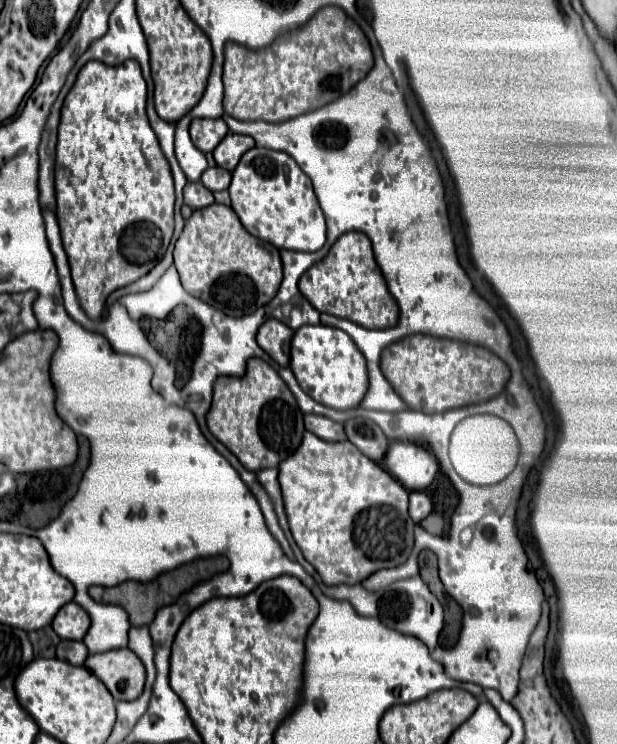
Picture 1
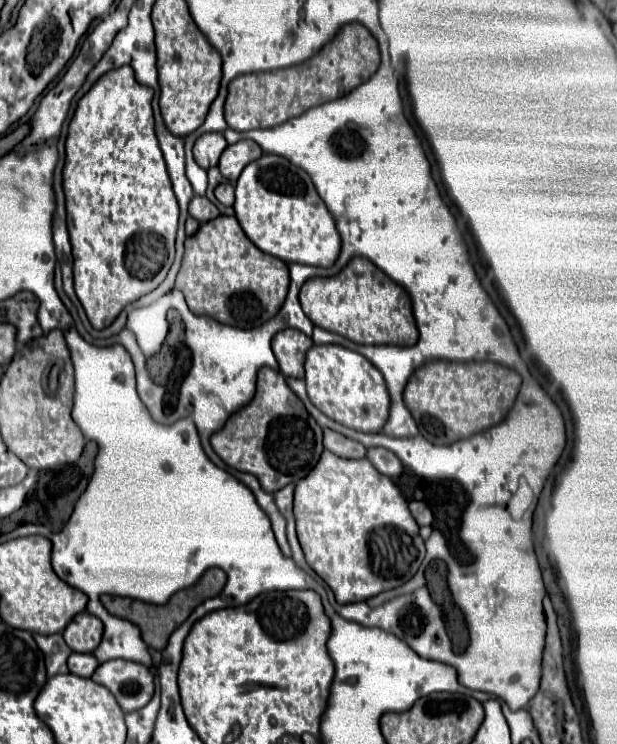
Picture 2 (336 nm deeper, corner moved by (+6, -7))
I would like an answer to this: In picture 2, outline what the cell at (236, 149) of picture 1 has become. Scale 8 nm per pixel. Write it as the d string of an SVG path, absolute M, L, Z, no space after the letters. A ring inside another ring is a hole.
M243 139L243 141L235 143L235 145L229 145L229 147L223 151L221 159L219 159L221 175L223 175L225 179L229 179L231 183L235 183L235 181L239 179L243 167L245 167L247 163L259 159L261 155L263 155L261 147L259 147L255 141L251 141L251 139Z

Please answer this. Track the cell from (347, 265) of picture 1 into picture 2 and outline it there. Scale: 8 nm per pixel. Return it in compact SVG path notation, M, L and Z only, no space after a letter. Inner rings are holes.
M355 257L335 277L305 281L299 301L305 315L317 327L339 333L361 345L415 345L419 339L409 293L363 257Z

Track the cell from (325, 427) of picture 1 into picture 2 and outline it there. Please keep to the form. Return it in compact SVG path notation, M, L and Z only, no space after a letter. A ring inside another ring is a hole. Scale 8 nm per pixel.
M325 429L323 443L325 443L327 451L331 451L339 457L345 457L345 459L363 459L365 453L367 453L367 449L361 443L357 443L353 439L347 439L345 435L341 435L337 431L331 431L331 429Z

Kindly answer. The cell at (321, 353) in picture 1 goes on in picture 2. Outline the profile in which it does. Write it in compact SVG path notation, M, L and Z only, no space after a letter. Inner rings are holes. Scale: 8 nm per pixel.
M315 345L305 361L305 383L311 403L329 419L363 433L381 433L389 417L389 391L381 371L363 355L341 345Z

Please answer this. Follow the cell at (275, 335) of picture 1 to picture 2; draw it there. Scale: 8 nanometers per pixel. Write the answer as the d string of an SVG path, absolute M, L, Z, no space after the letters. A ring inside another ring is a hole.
M283 329L273 337L273 351L279 361L279 369L287 377L305 377L305 355L313 347L311 337L301 333L299 329Z

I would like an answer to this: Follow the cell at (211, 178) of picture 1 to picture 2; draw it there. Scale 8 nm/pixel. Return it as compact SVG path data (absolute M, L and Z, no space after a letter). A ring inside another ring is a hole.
M221 183L221 185L217 185L217 189L215 189L215 197L217 197L217 201L221 201L225 207L231 207L233 201L235 201L233 185L231 185L231 183Z

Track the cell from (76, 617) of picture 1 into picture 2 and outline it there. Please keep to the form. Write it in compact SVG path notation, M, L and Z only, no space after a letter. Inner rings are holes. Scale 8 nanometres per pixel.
M83 611L71 619L63 631L65 643L77 653L93 653L103 637L103 623L95 615Z

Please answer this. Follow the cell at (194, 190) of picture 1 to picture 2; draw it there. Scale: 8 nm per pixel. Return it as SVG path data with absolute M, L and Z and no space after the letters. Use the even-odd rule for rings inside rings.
M195 195L189 203L189 215L195 217L199 223L205 223L205 221L211 221L211 219L219 217L219 209L207 197Z

